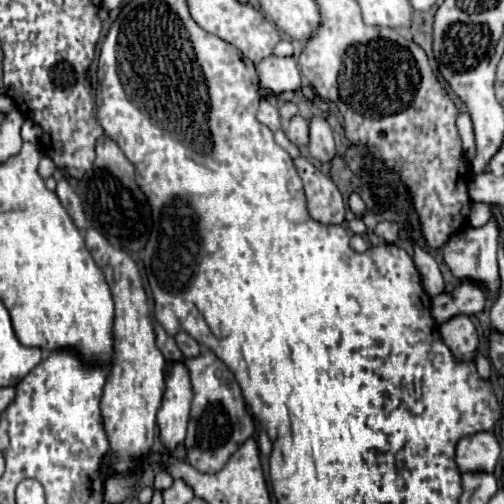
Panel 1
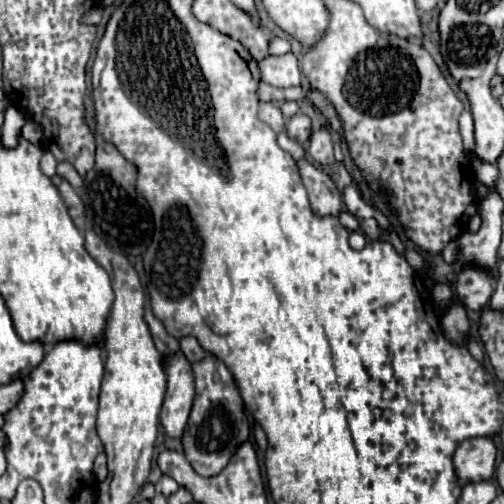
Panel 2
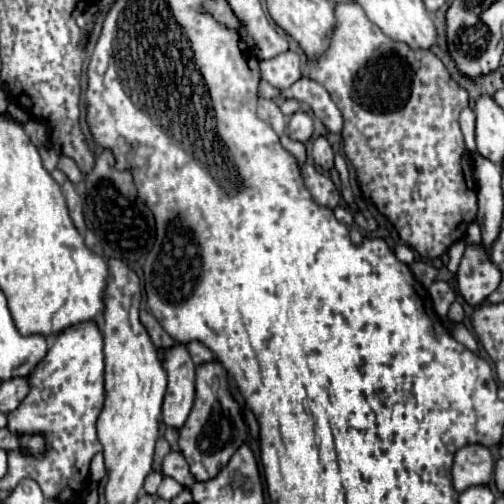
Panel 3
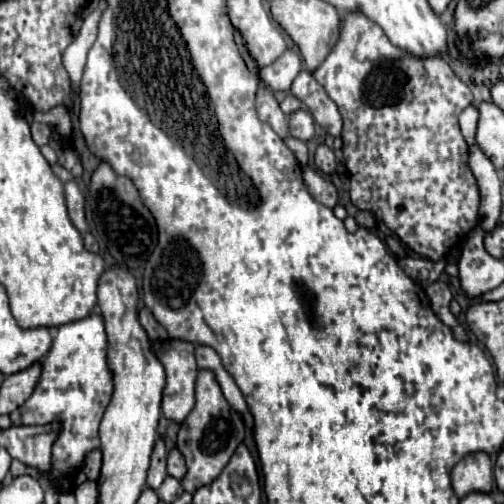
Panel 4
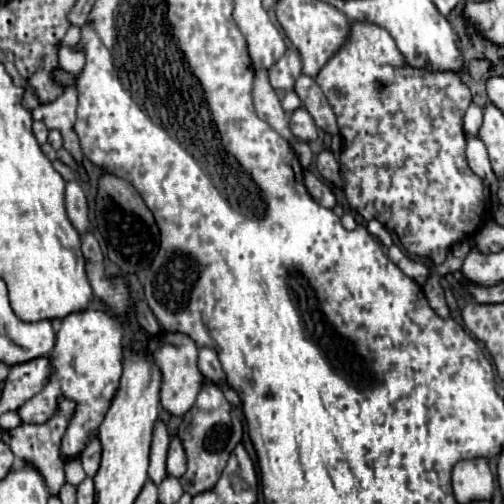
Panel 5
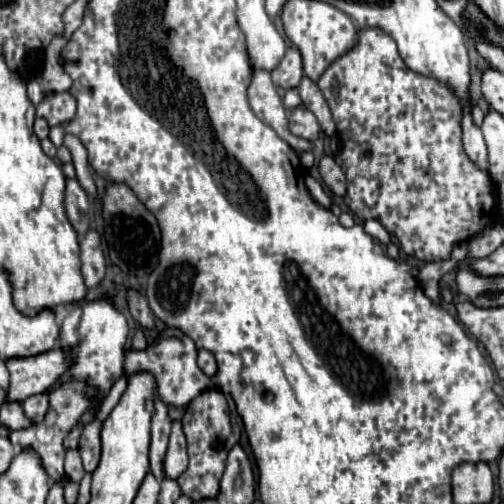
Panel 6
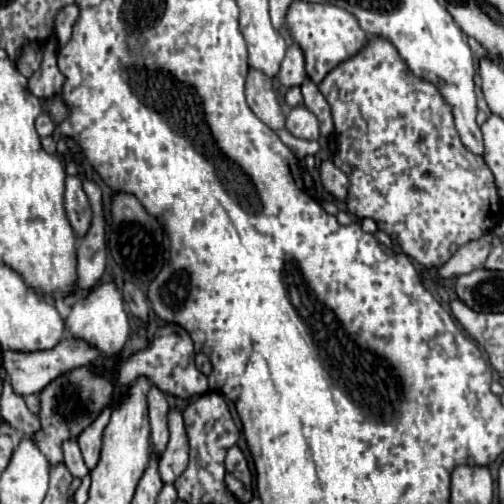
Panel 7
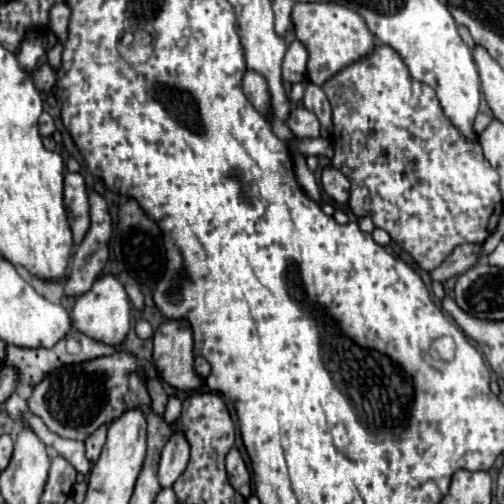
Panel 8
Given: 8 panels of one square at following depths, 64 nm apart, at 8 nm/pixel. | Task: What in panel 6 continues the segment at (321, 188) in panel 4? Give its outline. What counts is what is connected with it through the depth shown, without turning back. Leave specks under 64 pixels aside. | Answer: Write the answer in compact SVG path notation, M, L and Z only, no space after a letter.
M310 174L306 176L306 188L308 188L310 196L312 196L320 206L324 206L324 208L330 208L330 206L332 206L332 200L330 200L330 196L324 192L322 184L320 184L318 180L314 180Z

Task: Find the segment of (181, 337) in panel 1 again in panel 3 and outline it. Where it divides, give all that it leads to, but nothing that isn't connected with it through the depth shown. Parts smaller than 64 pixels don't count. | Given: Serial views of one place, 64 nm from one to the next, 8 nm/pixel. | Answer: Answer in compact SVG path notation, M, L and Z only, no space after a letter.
M198 340L188 342L186 348L188 348L194 364L204 364L204 362L208 362L208 360L214 360L214 354L212 354L208 348L204 348L204 344L200 344Z

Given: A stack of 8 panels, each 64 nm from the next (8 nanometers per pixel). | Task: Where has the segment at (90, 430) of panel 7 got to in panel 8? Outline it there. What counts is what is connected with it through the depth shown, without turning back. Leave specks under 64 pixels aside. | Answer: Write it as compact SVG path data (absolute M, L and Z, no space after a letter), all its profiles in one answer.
M106 424L98 426L86 440L84 440L84 446L86 446L86 458L94 464L102 452L102 446L104 446L104 440L106 440Z

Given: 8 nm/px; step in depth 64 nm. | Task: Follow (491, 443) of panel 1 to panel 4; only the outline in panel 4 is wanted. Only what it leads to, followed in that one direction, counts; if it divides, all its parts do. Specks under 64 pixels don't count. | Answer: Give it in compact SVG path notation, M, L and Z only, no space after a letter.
M486 452L468 454L452 468L452 488L458 498L464 496L464 492L472 492L472 488L484 488L484 492L490 492L492 482L492 460Z

